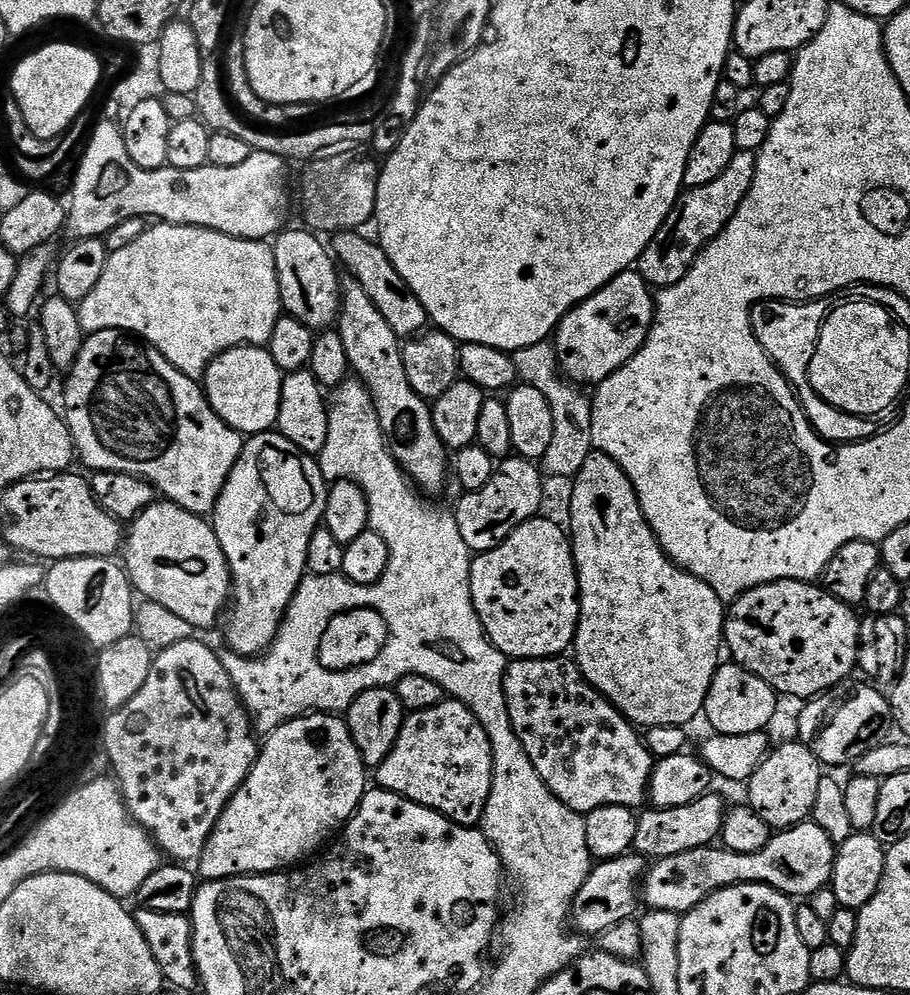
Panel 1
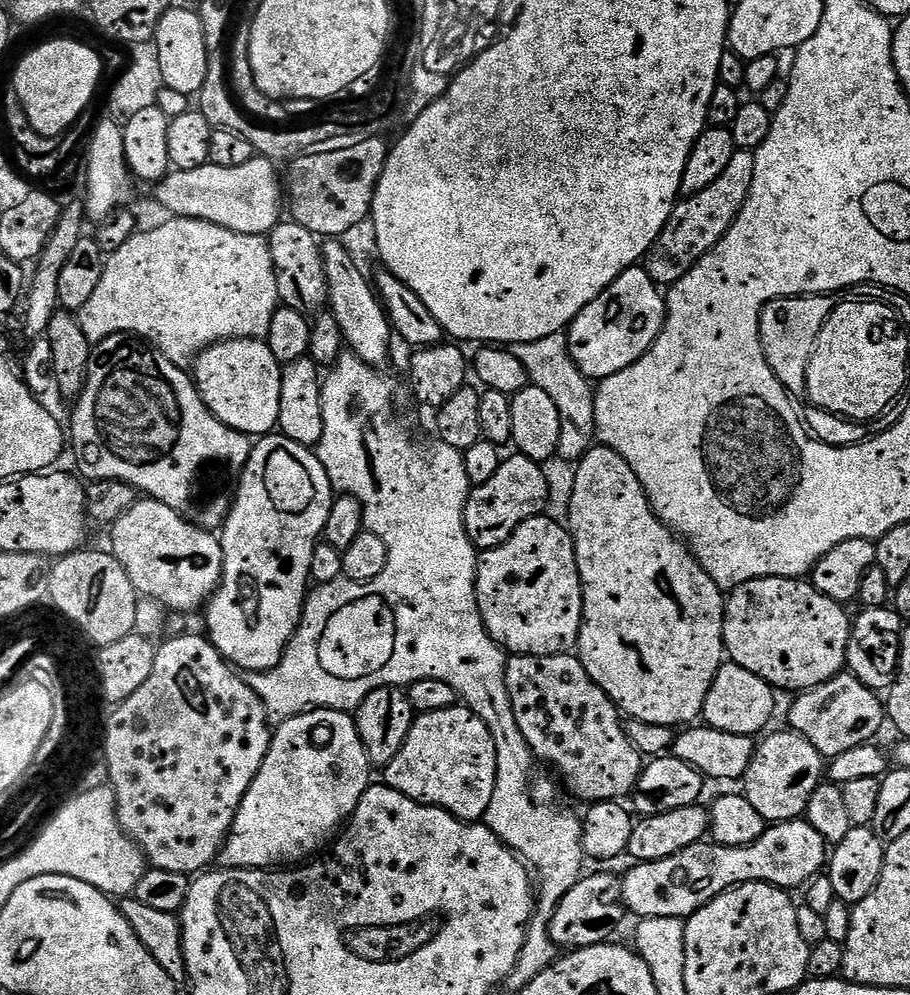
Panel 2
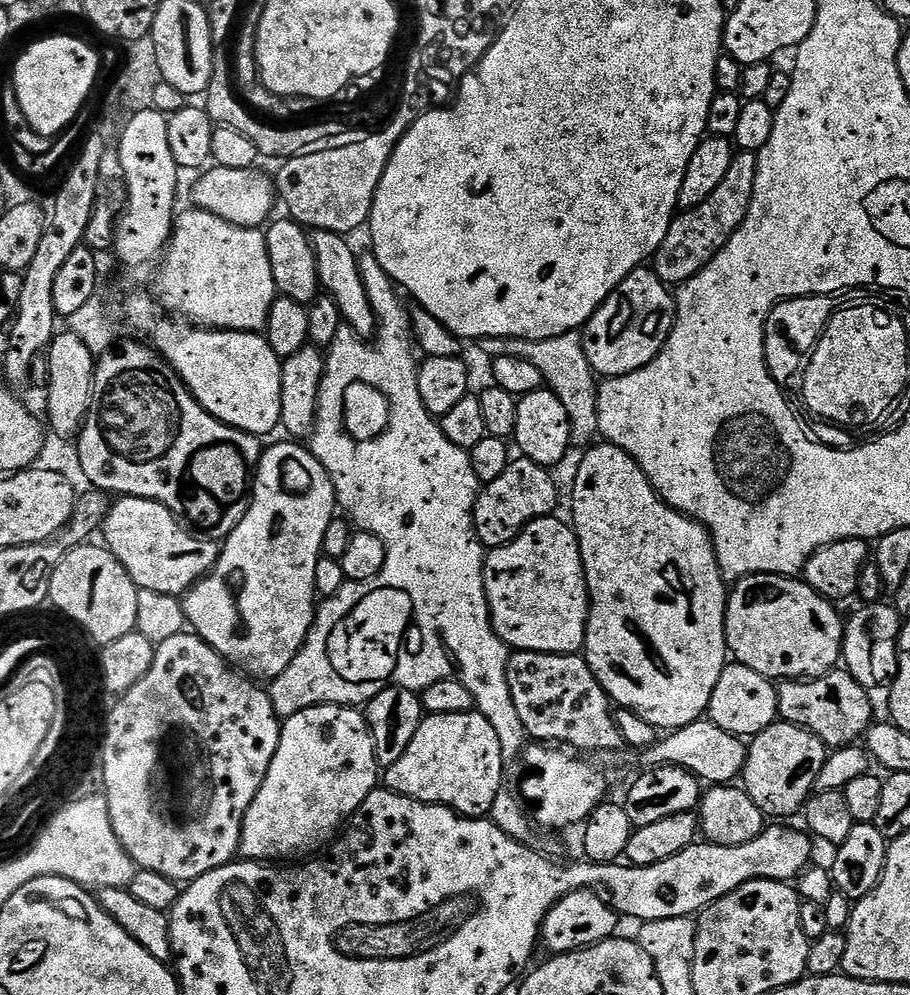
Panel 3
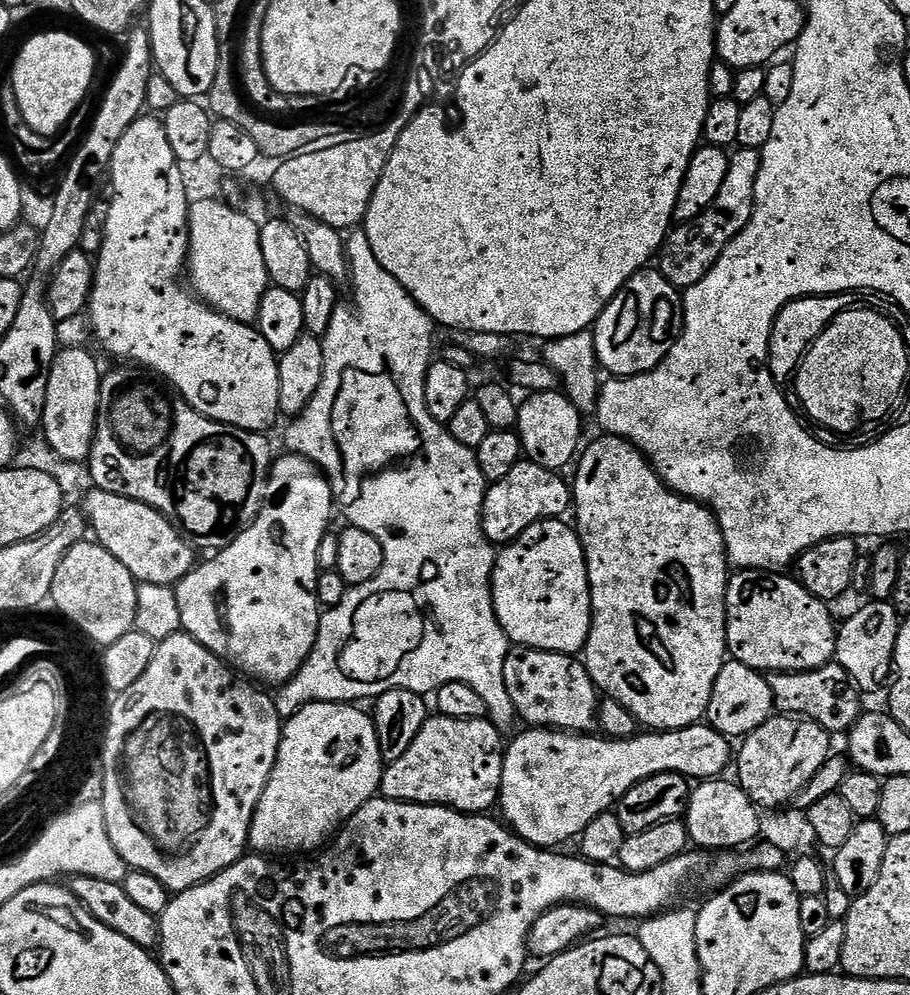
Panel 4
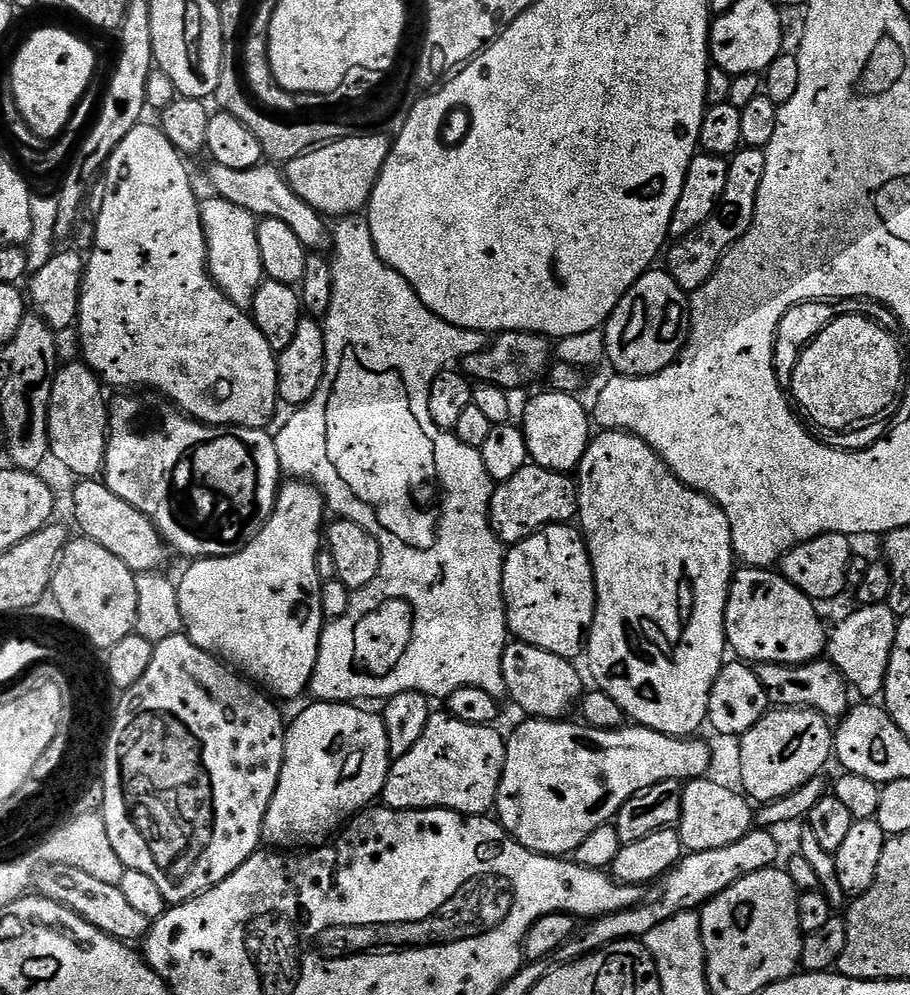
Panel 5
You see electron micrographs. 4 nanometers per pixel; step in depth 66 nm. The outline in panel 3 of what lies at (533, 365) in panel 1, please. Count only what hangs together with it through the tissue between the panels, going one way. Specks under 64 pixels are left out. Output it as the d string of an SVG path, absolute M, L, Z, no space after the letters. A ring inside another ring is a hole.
M579 331L567 332L557 338L542 340L482 339L478 342L481 352L493 360L498 357L521 357L538 367L544 383L566 408L571 422L572 442L575 446L589 447L599 435L598 392L599 381L586 358L583 335Z

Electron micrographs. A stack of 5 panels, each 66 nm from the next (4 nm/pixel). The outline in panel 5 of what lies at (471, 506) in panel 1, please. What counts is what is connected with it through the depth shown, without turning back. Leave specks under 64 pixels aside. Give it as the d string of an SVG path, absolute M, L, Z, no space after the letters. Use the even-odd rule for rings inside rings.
M529 462L522 470L518 470L518 474L514 474L514 478L506 478L495 485L488 517L492 519L492 529L496 532L500 543L511 546L522 542L530 534L541 532L548 524L566 524L575 521L579 510L580 490L577 481L571 475L546 470Z

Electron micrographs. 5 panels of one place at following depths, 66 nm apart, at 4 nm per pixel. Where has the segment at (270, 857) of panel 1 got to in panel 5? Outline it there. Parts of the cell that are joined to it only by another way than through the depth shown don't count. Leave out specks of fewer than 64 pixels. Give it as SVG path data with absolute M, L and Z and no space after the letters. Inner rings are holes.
M312 702L309 708L297 714L293 724L291 721L287 725L282 774L264 819L262 840L265 845L276 850L308 850L323 845L342 822L365 811L375 801L372 799L383 793L390 767L384 718L360 707L364 706L352 702Z

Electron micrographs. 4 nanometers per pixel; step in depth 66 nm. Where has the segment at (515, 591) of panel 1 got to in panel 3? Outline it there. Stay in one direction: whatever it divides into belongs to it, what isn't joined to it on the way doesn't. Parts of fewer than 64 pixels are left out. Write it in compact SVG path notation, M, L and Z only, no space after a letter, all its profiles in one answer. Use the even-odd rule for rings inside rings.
M553 514L530 522L509 544L491 549L484 557L492 629L509 649L563 656L583 649L588 625L588 583L576 529L559 519Z

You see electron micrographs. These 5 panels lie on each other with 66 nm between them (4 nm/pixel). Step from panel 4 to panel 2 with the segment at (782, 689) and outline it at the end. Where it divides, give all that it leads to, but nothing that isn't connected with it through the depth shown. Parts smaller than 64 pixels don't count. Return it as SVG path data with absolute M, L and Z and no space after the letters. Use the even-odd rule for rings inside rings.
M851 674L835 676L817 688L799 693L793 700L796 701L788 712L791 731L806 738L806 742L825 758L846 754L848 750L854 750L854 746L873 743L880 727L886 724L885 701Z

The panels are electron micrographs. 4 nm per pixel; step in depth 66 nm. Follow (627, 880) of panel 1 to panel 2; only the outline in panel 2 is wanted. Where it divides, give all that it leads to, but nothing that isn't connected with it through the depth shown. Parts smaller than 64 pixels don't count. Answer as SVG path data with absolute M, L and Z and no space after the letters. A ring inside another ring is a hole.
M596 872L593 876L585 875L558 902L548 927L548 933L557 949L575 950L589 948L595 944L606 944L613 939L616 927L626 917L626 909L620 899L620 885L617 877L608 872Z

